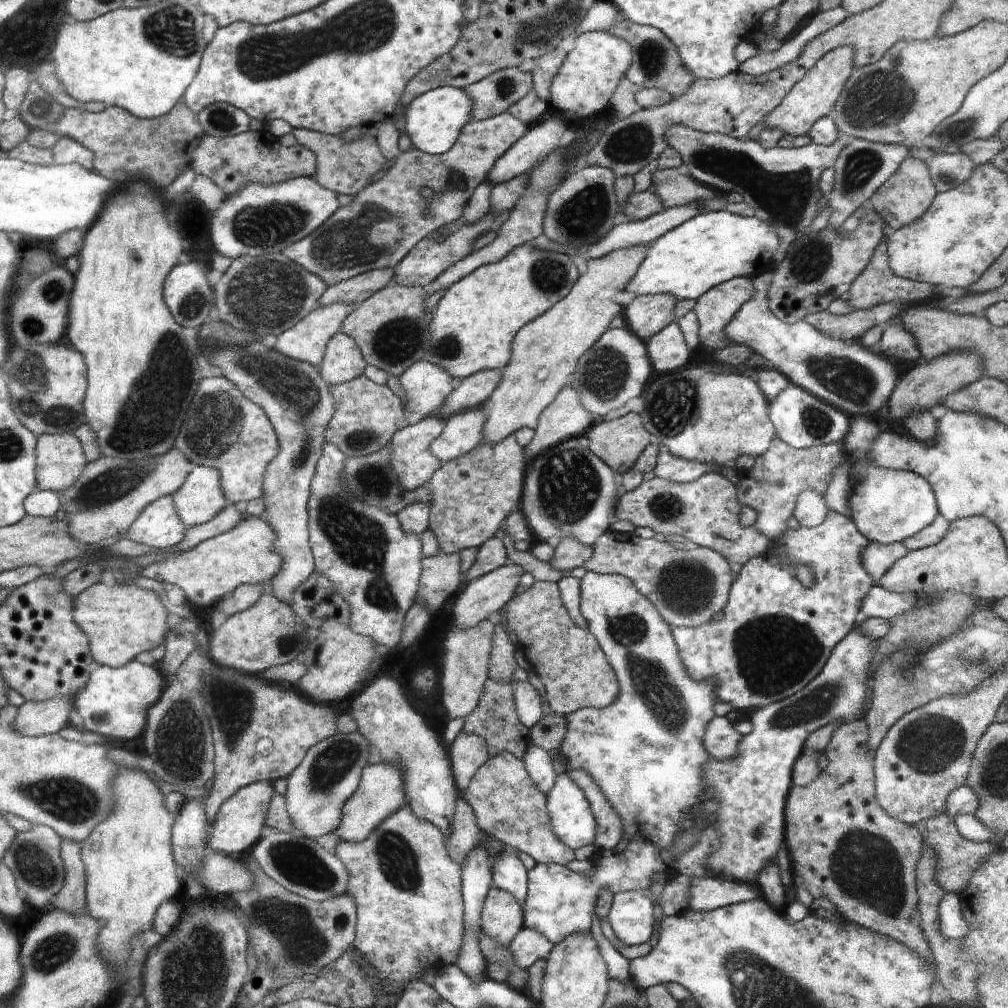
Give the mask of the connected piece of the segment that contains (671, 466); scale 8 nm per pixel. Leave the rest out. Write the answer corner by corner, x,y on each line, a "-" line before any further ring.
660,453
654,467
656,477
675,483
691,483
710,471
718,471
715,465
707,465
698,461
689,461
672,453

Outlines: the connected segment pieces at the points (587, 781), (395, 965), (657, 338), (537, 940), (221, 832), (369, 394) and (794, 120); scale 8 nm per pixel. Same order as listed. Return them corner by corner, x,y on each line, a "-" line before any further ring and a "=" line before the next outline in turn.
570,769
567,775
583,789
583,793
590,801
591,811
598,821
598,835
595,836
593,845
605,851
612,850
622,836
621,818
614,812
598,785
585,770
=
405,804
398,812
383,820
378,828
369,835
369,838
363,840
362,843
342,843
340,841
336,846
335,855
345,864
345,871
348,875
347,892
355,898
357,904
358,928
354,948
364,957
367,957
367,960
370,961
369,964
373,965
377,974
383,979
382,992
386,995
396,995
404,992
405,983
408,983
411,979
416,979
423,972
425,965
438,971
446,964
456,964
461,954
461,947
465,938
462,866
453,861
452,856
448,854
448,848
445,844
446,837
442,836
442,833
442,830
435,824
417,817
409,805
=
677,322
664,327
646,342
652,366
658,372
669,373
686,366
692,352
=
523,927
519,934
511,940
510,947
517,963
527,969
537,960
546,960
553,944
539,930
=
256,781
244,787
236,796
233,796
223,806
217,822
210,827
211,837
209,848
211,852
220,852
226,855
242,854
259,842
265,833
269,805
276,793
274,784
270,781
=
362,374
347,383
333,384
330,389
335,400
335,412
326,430
326,442
337,444
348,457
372,454
388,446
392,436
409,425
402,402
388,385
377,385
=
844,45
827,52
804,78
795,84
783,102
766,116
765,129
778,127
784,134
806,135
816,122
830,114
855,68
855,48
852,45

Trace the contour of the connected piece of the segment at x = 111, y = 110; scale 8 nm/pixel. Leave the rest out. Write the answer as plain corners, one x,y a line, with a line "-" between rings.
186,99
174,107
170,114
157,119
145,119
136,116
133,112
122,107
110,107
99,113
86,111
82,106
67,109
64,116
57,123
46,127
48,131
61,133
63,136
72,137
80,141
84,146
91,148
96,153
96,170
110,180
116,182
128,182
132,178
146,178
156,182
161,188
168,188
186,170
192,167
195,161
196,150
201,145
200,136
205,128
199,121
199,116
188,106

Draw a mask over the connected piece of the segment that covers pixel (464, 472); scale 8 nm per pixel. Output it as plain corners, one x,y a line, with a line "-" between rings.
513,434
497,443
482,442
469,453
443,463
428,482
434,495
429,529
436,535
440,551
447,555
460,553
498,534
502,520
521,498
525,475
523,448

